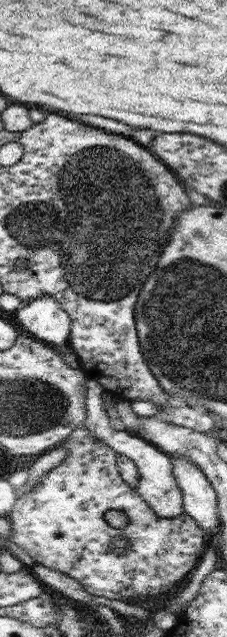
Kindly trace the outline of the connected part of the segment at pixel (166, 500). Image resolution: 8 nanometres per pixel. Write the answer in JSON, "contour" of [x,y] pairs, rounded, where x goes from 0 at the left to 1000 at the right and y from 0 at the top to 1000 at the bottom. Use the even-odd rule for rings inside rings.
{"contour":[[[388,597],[379,600],[379,662],[370,662],[370,672],[414,678],[423,688],[441,694],[458,694],[467,700],[485,700],[502,710],[529,713],[529,719],[555,719],[573,725],[599,728],[608,735],[608,744],[617,744],[617,754],[599,760],[599,769],[608,776],[626,779],[626,785],[687,804],[687,810],[705,813],[775,813],[811,804],[802,797],[802,772],[758,747],[758,722],[740,713],[722,713],[705,703],[670,700],[661,694],[643,694],[626,684],[599,684],[599,681],[573,681],[564,675],[502,675],[485,669],[485,656],[458,644],[458,634],[449,634],[449,615],[467,615],[449,609],[449,603],[432,597]]]}

